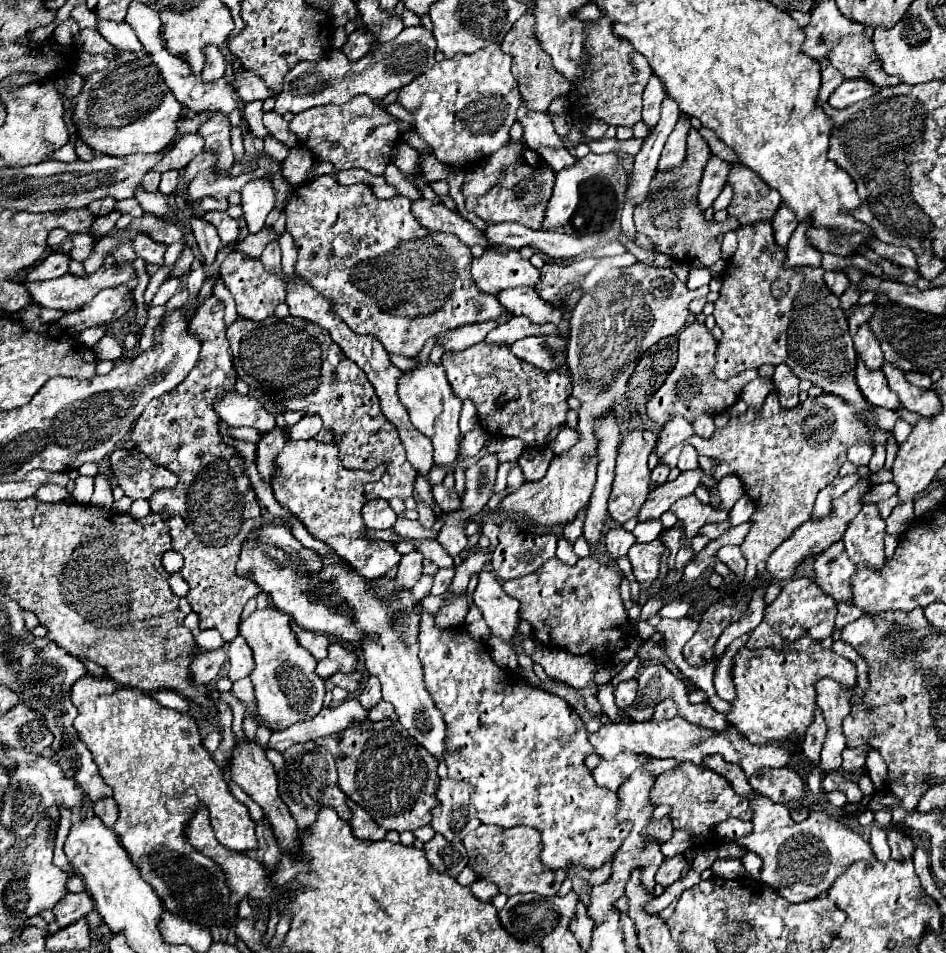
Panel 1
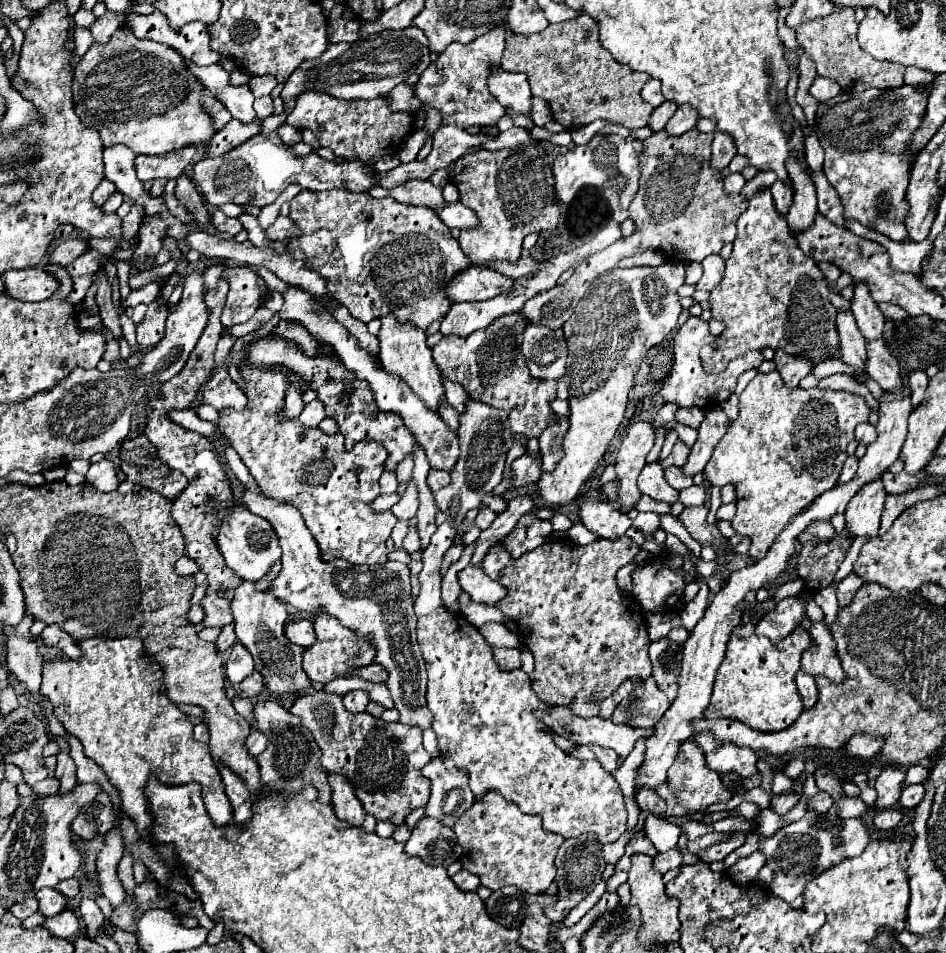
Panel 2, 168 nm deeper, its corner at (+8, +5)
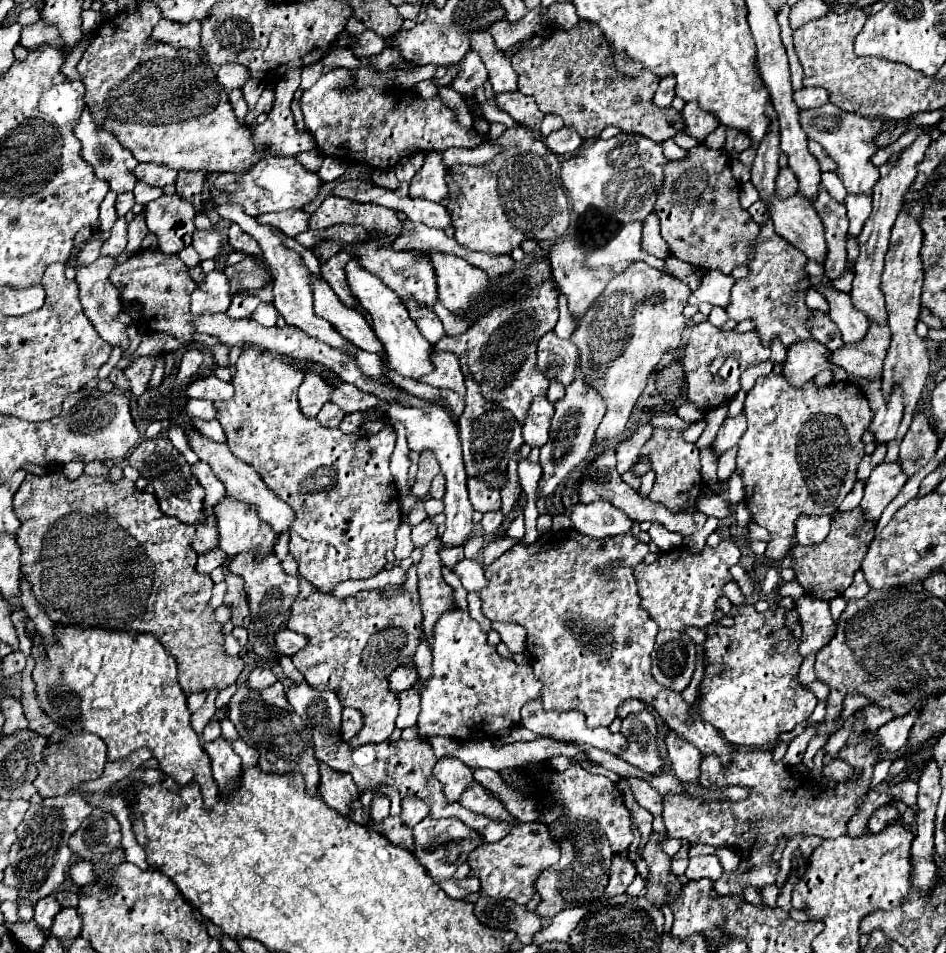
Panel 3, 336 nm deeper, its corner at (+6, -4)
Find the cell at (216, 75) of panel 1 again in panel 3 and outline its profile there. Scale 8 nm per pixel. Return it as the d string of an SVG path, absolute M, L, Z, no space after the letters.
M161 19L149 37L153 37L153 41L175 45L179 49L193 49L195 53L201 55L199 33L201 33L199 21L191 21L189 25L177 25L175 21Z

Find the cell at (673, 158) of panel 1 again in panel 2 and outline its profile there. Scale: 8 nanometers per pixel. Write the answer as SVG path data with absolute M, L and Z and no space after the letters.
M681 104L677 108L677 112L673 114L673 118L669 120L665 130L673 132L673 134L685 134L695 128L697 120L699 120L699 112L691 104Z

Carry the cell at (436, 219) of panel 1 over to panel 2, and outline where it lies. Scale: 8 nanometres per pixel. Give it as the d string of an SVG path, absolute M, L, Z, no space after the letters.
M409 180L407 184L389 190L389 196L403 204L415 204L427 208L443 208L445 204L441 196L441 186L435 186L431 180Z

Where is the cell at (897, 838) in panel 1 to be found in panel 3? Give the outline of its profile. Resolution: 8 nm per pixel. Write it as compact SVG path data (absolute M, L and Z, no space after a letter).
M881 807L871 815L867 827L871 833L879 833L881 829L885 829L885 825L893 823L897 817L899 817L899 811L895 807Z

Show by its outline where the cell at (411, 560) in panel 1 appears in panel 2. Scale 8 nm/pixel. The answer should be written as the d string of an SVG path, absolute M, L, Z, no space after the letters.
M411 526L411 528L409 528L409 534L407 534L405 540L403 540L403 548L405 548L407 552L417 552L417 550L421 550L417 526Z

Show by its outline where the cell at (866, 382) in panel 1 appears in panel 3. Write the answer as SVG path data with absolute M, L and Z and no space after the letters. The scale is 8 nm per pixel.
M819 289L827 301L829 301L829 317L831 321L837 325L837 329L841 331L841 339L845 345L855 345L859 343L867 331L869 331L869 321L867 317L857 311L849 299L849 293L841 293L841 291L825 291Z

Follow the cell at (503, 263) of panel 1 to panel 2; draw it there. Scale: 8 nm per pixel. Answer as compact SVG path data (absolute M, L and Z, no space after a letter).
M523 144L519 148L505 148L499 152L481 150L477 154L467 154L455 162L453 170L449 172L449 180L459 190L459 202L471 208L479 218L477 228L461 230L459 236L461 250L469 256L469 262L475 266L485 266L491 260L515 262L521 256L521 242L527 234L535 230L555 228L559 222L559 202L555 198L551 158L547 150L539 148L537 144Z

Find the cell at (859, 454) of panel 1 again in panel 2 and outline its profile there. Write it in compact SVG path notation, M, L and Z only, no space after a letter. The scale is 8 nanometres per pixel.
M869 422L859 424L859 426L857 426L857 430L855 430L855 438L857 438L859 442L871 444L871 442L875 442L875 440L877 440L877 428L875 428L873 424L869 424Z

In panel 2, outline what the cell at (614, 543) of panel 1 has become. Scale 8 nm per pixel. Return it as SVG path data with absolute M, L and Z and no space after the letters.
M599 498L583 500L579 506L579 520L589 532L607 540L621 538L631 526L631 518L625 512L619 512L611 502Z

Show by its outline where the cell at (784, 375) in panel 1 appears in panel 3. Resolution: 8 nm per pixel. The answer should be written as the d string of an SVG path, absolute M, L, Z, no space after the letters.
M805 341L805 343L795 343L789 347L787 357L783 361L783 377L795 385L801 387L807 381L811 381L817 373L829 369L833 373L833 383L841 383L847 379L845 369L835 367L833 361L829 363L831 351L821 345L819 341Z

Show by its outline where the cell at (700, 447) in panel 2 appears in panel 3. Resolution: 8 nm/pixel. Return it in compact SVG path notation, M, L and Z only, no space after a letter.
M743 413L737 415L737 417L727 417L723 421L723 425L719 427L719 433L717 433L715 441L711 443L711 451L719 457L721 453L731 449L741 439L745 429L747 429L747 419L745 419Z

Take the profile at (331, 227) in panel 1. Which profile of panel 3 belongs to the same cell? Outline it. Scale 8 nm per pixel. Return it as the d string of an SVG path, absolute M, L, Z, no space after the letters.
M331 195L309 217L309 229L325 229L325 227L331 227L337 223L339 225L369 225L367 227L369 237L365 241L357 241L357 245L353 245L353 251L341 249L337 255L329 257L327 263L321 263L321 277L331 285L331 289L337 293L337 297L341 299L341 303L345 307L351 307L363 315L363 307L357 299L351 297L347 277L345 277L345 265L351 259L357 259L361 267L365 267L369 273L379 277L389 289L393 289L399 295L403 305L409 301L415 301L419 307L427 307L427 309L435 307L435 303L437 303L437 275L433 269L433 261L429 261L427 251L421 253L421 251L411 249L409 253L401 253L401 251L393 249L393 241L397 241L397 233L401 233L403 223L405 223L397 217L397 213L393 209L385 209L385 207L373 205L373 203L345 201L341 197Z

